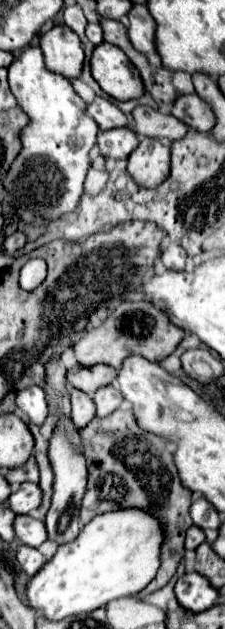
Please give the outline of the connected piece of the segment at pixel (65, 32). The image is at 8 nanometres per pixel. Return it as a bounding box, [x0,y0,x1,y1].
[40,22,84,78]

